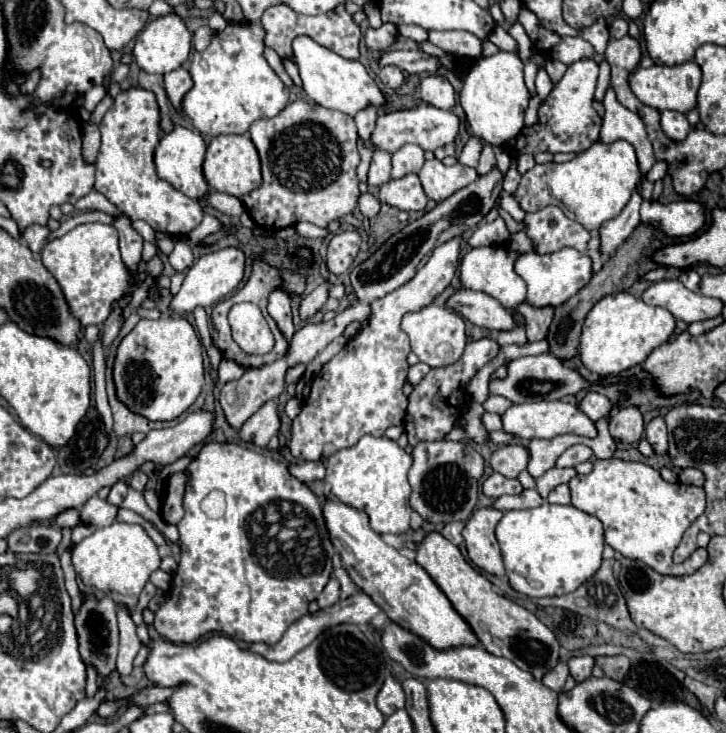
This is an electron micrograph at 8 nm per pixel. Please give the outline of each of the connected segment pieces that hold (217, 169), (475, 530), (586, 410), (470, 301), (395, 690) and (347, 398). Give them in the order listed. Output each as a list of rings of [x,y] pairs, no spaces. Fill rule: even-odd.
[[[247,134],[215,136],[207,146],[207,154],[205,154],[205,162],[203,162],[203,176],[213,190],[225,192],[225,194],[231,194],[237,198],[255,190],[261,184],[261,164],[259,164],[257,148],[251,142],[251,138]]]
[[[479,508],[469,516],[463,528],[465,548],[471,562],[475,562],[479,568],[499,578],[505,576],[503,558],[495,538],[495,526],[499,524],[501,516],[503,512],[497,508]]]
[[[587,392],[585,394],[585,398],[579,402],[579,410],[587,416],[587,418],[591,418],[593,422],[595,420],[599,420],[599,418],[603,418],[603,416],[609,416],[609,412],[611,412],[611,402],[609,402],[609,398],[607,396],[603,396],[603,394],[599,394],[599,392]]]
[[[461,288],[445,302],[445,308],[453,310],[453,312],[461,314],[463,318],[467,318],[469,322],[489,328],[493,332],[513,328],[513,324],[515,324],[511,312],[505,310],[495,298],[491,298],[485,292]]]
[[[389,676],[383,684],[383,688],[377,694],[377,708],[383,712],[383,716],[393,714],[399,708],[405,708],[405,694],[401,692],[401,684]]]
[[[461,236],[451,238],[449,242],[437,246],[429,258],[429,262],[401,288],[389,292],[385,298],[371,302],[371,316],[367,326],[361,326],[361,332],[351,338],[351,342],[323,366],[319,376],[313,380],[311,396],[303,404],[301,414],[293,420],[293,438],[289,450],[295,458],[303,460],[319,460],[321,456],[331,456],[343,448],[351,448],[359,442],[361,436],[383,436],[391,424],[403,424],[405,410],[407,410],[407,396],[403,394],[403,384],[407,380],[407,354],[411,352],[409,336],[401,330],[401,318],[407,312],[417,312],[431,304],[431,300],[443,292],[443,288],[453,280],[459,268],[459,254],[461,254]]]

